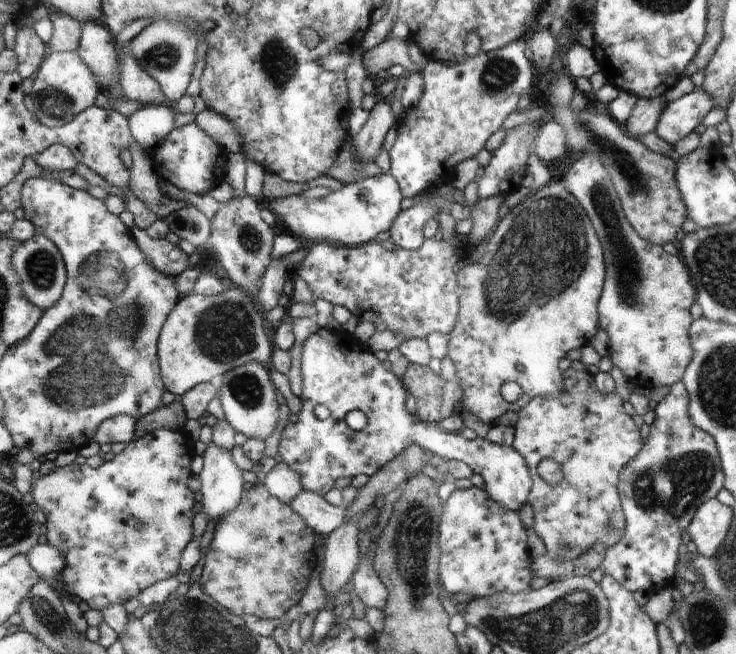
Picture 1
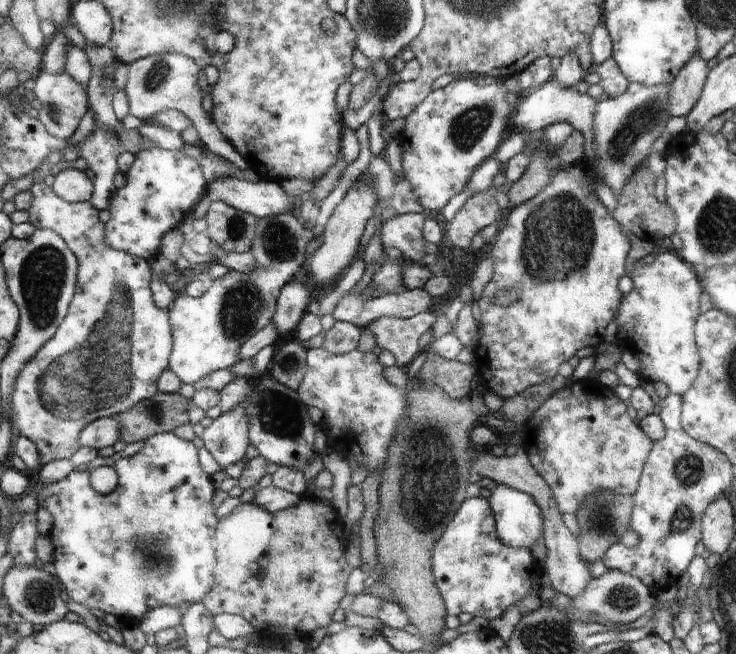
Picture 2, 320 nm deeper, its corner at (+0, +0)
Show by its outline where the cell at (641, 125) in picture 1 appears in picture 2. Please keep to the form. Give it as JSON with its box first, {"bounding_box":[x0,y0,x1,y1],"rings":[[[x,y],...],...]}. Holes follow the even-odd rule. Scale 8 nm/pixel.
{"bounding_box":[671,52,709,116],"rings":[[[698,52],[671,82],[671,116],[686,116],[702,94],[709,73],[707,60]]]}

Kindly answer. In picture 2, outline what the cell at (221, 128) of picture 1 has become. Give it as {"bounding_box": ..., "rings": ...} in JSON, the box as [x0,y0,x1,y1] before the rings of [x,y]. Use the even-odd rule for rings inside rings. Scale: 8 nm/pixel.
{"bounding_box":[125,53,248,171],"rings":[[[176,53],[153,54],[131,62],[125,86],[129,113],[142,121],[152,121],[157,113],[162,113],[166,109],[182,112],[191,120],[202,144],[211,153],[228,160],[241,171],[248,171],[247,159],[225,138],[219,127],[216,126],[212,114],[204,110],[204,104],[202,104],[204,86],[200,86],[200,69],[199,63],[190,57]]]}

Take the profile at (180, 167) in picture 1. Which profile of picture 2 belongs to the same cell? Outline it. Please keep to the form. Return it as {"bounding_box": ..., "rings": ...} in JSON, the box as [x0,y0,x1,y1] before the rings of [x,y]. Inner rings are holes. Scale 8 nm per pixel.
{"bounding_box":[107,146,208,261],"rings":[[[156,146],[137,152],[125,176],[125,185],[115,189],[109,204],[107,245],[150,261],[160,254],[163,237],[188,222],[193,208],[205,196],[208,182],[198,163],[180,149],[169,151]]]}

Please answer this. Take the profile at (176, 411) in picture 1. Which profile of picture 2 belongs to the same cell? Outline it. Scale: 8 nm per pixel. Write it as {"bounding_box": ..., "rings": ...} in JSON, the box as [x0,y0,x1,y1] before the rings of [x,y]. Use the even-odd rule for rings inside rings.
{"bounding_box":[116,392,188,444],"rings":[[[157,392],[154,397],[137,402],[116,418],[120,418],[120,424],[122,424],[120,440],[124,440],[126,444],[146,440],[156,433],[172,433],[180,424],[188,424],[188,400],[180,393]]]}

